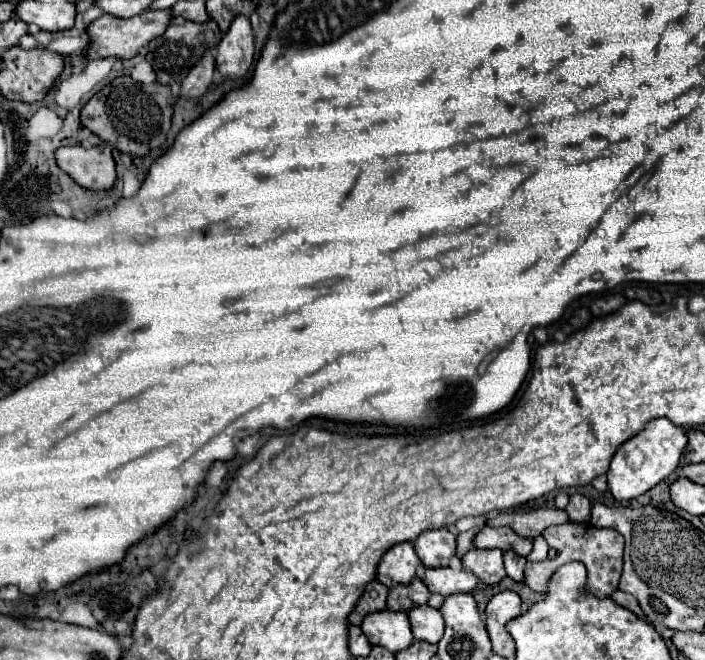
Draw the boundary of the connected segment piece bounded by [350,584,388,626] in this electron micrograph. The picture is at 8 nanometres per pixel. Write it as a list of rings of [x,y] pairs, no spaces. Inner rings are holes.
[[[380,584],[380,594],[378,594],[376,598],[374,598],[374,596],[370,596],[368,592],[364,592],[364,596],[362,596],[362,598],[360,598],[360,602],[356,604],[354,612],[350,614],[350,624],[360,626],[360,624],[362,624],[362,620],[364,620],[368,614],[386,610],[386,598],[388,598],[388,588],[386,588],[386,586],[382,586],[382,584]]]

